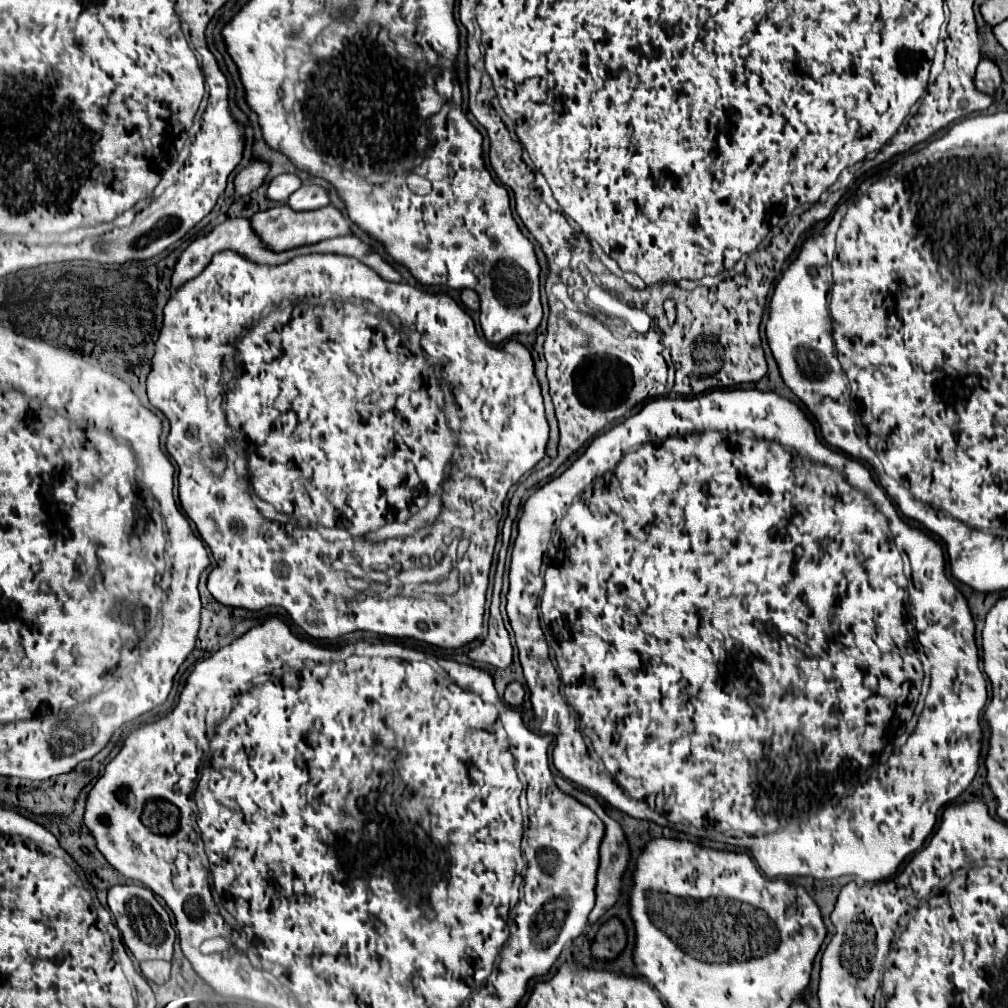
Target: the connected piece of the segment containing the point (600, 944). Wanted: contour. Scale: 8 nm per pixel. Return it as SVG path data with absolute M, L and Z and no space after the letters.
M611 918L607 920L591 946L591 952L597 960L613 960L627 944L627 930L625 924L619 918Z

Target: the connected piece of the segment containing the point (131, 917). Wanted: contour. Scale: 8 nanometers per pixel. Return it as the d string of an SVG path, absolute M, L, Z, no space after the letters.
M119 884L109 890L107 898L109 910L115 918L117 928L121 930L123 942L133 952L133 956L143 960L171 960L173 944L175 944L175 930L171 926L171 918L165 906L155 898L155 894L139 884Z

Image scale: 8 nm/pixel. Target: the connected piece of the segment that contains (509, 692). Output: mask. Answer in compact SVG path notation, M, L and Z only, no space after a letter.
M511 682L511 684L507 686L507 690L505 690L503 698L505 698L505 702L507 702L509 706L513 706L513 708L519 708L519 706L523 704L525 690L523 690L523 686L521 686L519 682Z

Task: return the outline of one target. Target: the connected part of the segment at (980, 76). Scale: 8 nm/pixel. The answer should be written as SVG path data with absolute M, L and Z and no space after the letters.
M987 58L981 60L981 64L977 66L977 74L975 74L975 84L977 88L981 88L981 92L985 94L995 94L997 88L1001 86L1003 78L1001 78L1001 72L999 72L999 66Z

